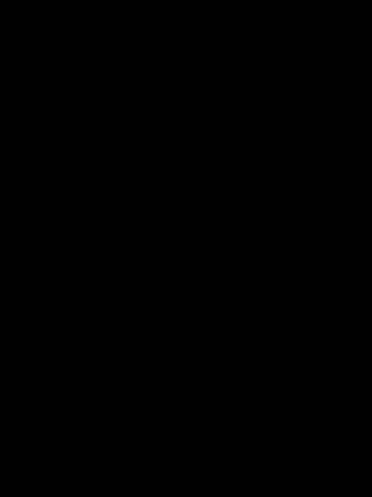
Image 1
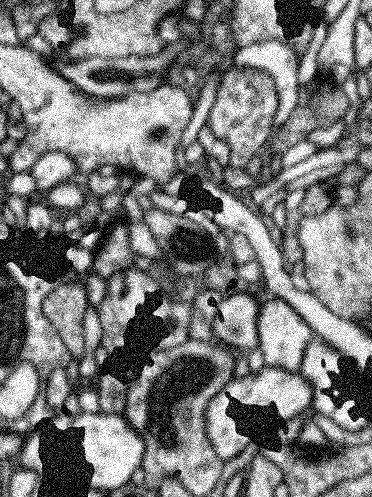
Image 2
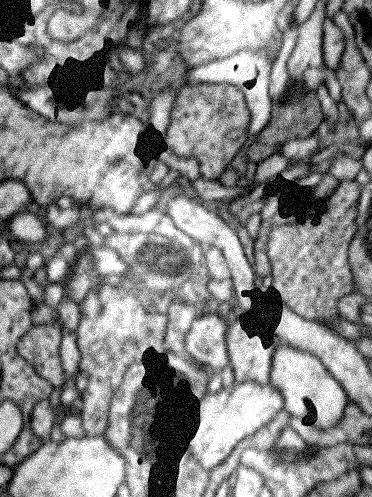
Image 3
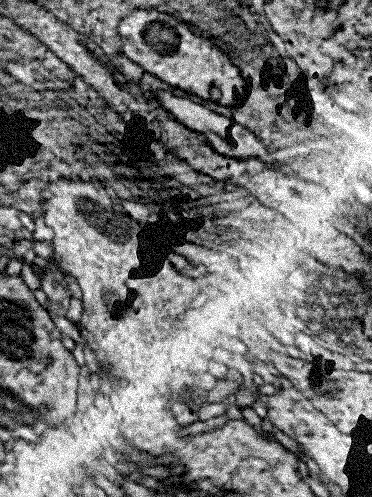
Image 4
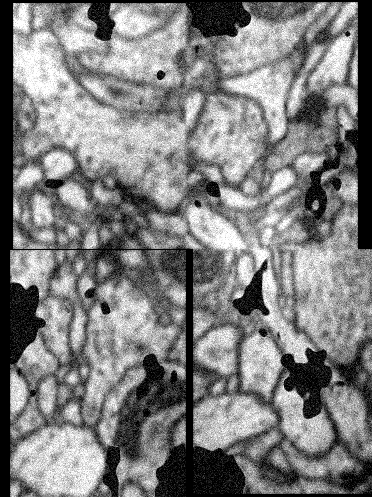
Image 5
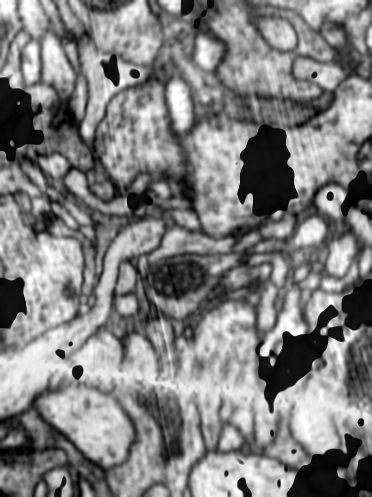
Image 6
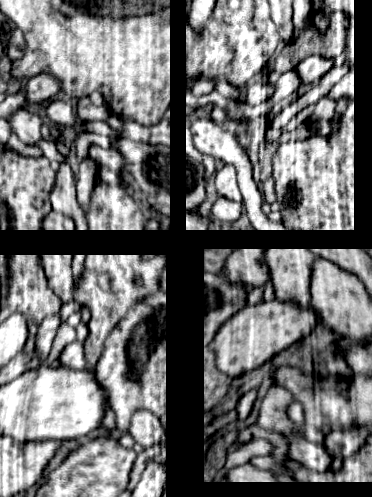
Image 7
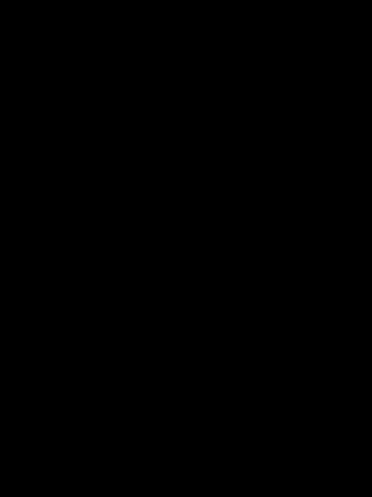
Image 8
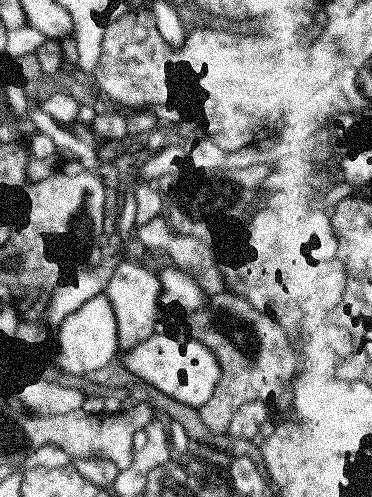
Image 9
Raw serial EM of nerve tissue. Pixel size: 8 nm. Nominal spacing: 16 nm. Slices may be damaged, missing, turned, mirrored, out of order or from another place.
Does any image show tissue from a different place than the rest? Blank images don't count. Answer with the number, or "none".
4

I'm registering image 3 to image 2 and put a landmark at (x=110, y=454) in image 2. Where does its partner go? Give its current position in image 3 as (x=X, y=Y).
(x=95, y=475)

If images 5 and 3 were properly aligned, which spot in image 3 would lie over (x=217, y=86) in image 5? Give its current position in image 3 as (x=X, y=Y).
(x=191, y=76)

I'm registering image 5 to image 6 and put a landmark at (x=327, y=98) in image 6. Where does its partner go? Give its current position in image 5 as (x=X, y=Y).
(x=71, y=63)

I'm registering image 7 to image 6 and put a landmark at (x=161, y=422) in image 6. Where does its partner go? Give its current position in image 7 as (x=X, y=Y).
(x=149, y=349)

